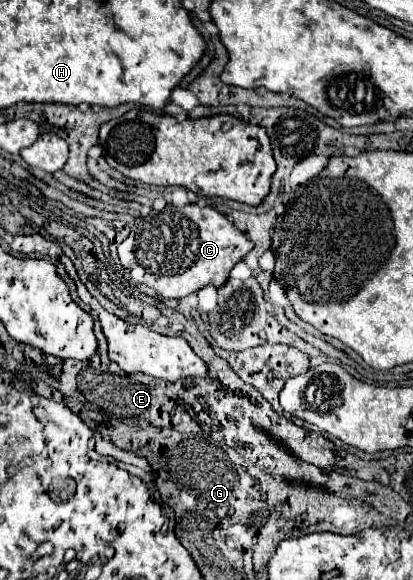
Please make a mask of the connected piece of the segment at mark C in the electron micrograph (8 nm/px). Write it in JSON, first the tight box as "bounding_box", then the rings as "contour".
{"bounding_box":[119,204,253,298],"contour":[[[167,204],[165,210],[151,212],[147,218],[135,220],[131,234],[119,244],[119,260],[123,268],[129,270],[131,280],[151,286],[163,298],[181,298],[201,290],[207,284],[213,284],[217,288],[223,286],[223,282],[227,282],[229,278],[231,268],[245,258],[251,246],[253,246],[251,240],[235,224],[231,224],[225,214],[217,212],[215,208],[211,206],[199,208],[197,204],[187,204],[177,208],[173,204]]]}

